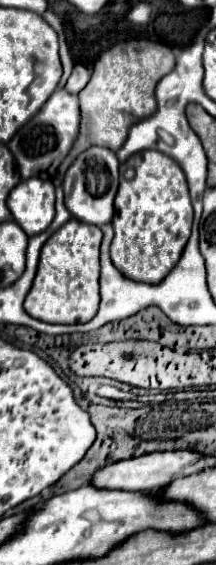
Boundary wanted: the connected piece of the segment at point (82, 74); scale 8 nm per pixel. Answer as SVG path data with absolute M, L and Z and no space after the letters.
M76 65L64 89L66 89L68 93L80 93L82 87L84 87L88 81L90 81L90 71L88 71L84 65Z

